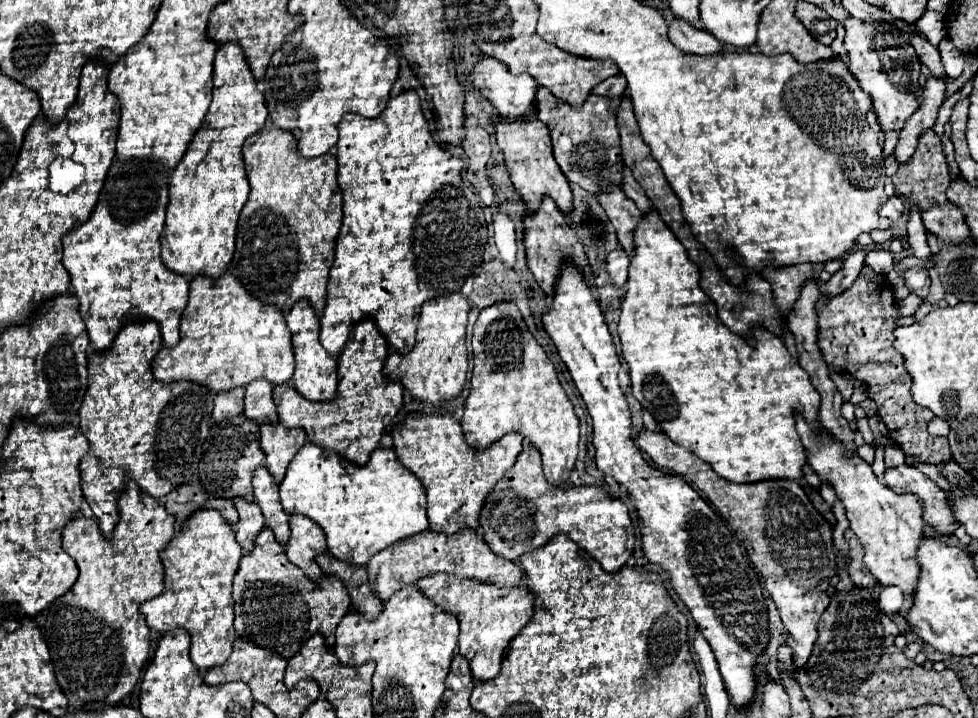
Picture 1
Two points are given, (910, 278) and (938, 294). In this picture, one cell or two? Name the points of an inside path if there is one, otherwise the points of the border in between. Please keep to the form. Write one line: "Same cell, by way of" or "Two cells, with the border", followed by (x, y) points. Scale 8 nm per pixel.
Two cells, with the border (925, 299), (925, 297), (929, 294), (931, 288), (931, 278), (929, 275), (928, 268)

